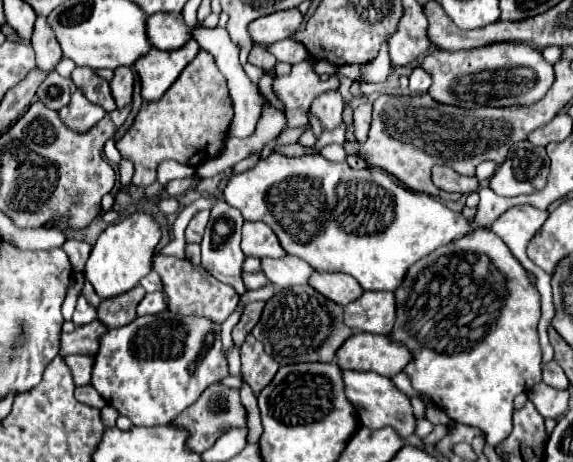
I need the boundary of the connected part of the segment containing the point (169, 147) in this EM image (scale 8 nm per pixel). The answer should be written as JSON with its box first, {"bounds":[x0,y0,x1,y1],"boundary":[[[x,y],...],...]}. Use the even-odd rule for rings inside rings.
{"bounds":[117,50,233,186],"boundary":[[[201,50],[193,64],[185,66],[185,72],[173,82],[173,88],[153,104],[143,104],[129,130],[117,142],[117,150],[123,158],[135,164],[135,186],[151,186],[157,180],[157,164],[161,160],[177,160],[181,164],[199,166],[205,160],[221,154],[225,146],[225,132],[231,124],[233,108],[229,100],[227,80],[217,68],[213,56]]]}

